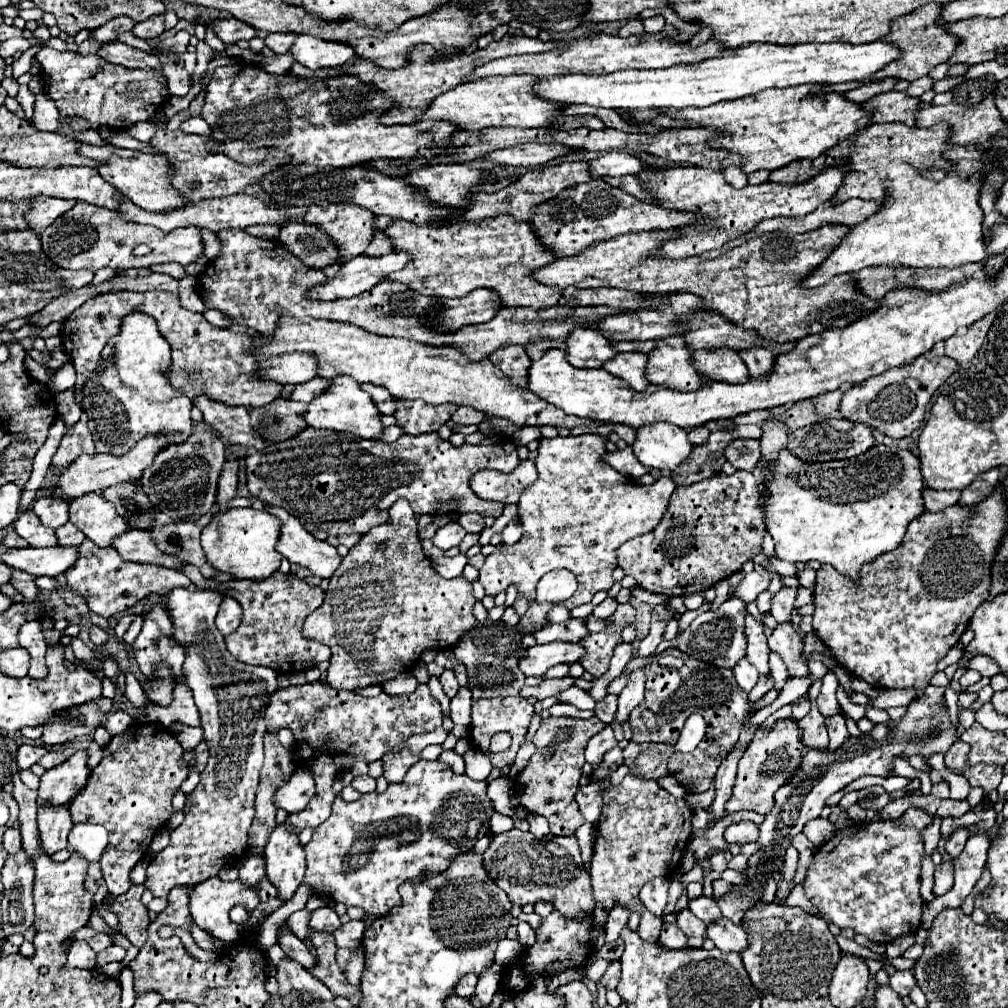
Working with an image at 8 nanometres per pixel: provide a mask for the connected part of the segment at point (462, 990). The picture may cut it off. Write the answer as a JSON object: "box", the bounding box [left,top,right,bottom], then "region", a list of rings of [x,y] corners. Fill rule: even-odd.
{"box":[454,974,478,996],"region":[[[474,974],[462,976],[462,980],[460,980],[460,982],[456,984],[456,988],[454,988],[454,994],[456,994],[456,996],[472,996],[476,982],[478,982],[478,976],[474,976]]]}

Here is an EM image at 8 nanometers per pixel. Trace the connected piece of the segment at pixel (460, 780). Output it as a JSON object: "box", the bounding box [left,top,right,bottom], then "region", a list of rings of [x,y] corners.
{"box":[304,760,494,916],"region":[[[420,760],[410,768],[404,782],[388,784],[386,792],[362,794],[356,802],[344,802],[340,790],[344,786],[344,776],[334,782],[336,800],[332,804],[332,814],[322,822],[308,844],[308,868],[304,884],[308,884],[316,894],[328,894],[328,898],[342,902],[346,906],[360,906],[368,914],[384,916],[390,908],[402,904],[398,888],[404,882],[422,882],[430,876],[444,872],[452,860],[470,850],[474,840],[490,832],[490,818],[494,814],[492,800],[486,794],[486,780],[472,780],[466,774],[454,774],[444,762]]]}

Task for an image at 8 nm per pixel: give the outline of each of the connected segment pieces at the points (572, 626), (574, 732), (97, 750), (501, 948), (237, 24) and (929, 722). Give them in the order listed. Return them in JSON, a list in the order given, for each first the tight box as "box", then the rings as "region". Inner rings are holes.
[{"box":[534,618,588,644],"region":[[[572,618],[572,620],[560,622],[560,624],[544,626],[542,630],[534,632],[534,638],[536,638],[536,644],[548,644],[548,642],[554,642],[554,640],[580,642],[582,636],[586,636],[586,634],[588,634],[588,628],[586,628],[584,620]]]},{"box":[515,716,604,836],"region":[[[592,716],[590,720],[576,720],[576,718],[546,718],[542,720],[538,732],[534,734],[534,744],[538,746],[536,756],[530,760],[532,768],[524,768],[515,783],[515,793],[518,802],[528,808],[532,814],[540,814],[550,822],[550,832],[554,836],[574,836],[574,832],[584,824],[584,816],[578,810],[576,804],[576,790],[578,790],[578,780],[582,776],[582,766],[584,766],[584,750],[588,740],[598,734],[604,728],[604,724]],[[570,728],[570,736],[564,740],[556,740],[556,754],[550,760],[544,760],[540,756],[542,748],[546,744],[552,744],[552,738],[556,738],[556,730]]]},{"box":[86,740,102,768],"region":[[[92,740],[86,752],[88,752],[88,768],[96,768],[96,764],[102,760],[102,748]]]},{"box":[494,938,522,966],"region":[[[504,938],[504,940],[498,942],[494,962],[500,964],[500,966],[510,966],[510,964],[518,958],[520,952],[522,952],[522,946],[520,946],[518,940],[508,940],[508,938]]]},{"box":[208,18,256,44],"region":[[[228,18],[228,20],[212,20],[208,22],[208,26],[212,26],[212,30],[216,32],[216,36],[224,42],[224,44],[236,44],[238,40],[250,40],[256,36],[256,32],[242,24],[240,20]]]},{"box":[718,686,956,924],"region":[[[928,686],[924,694],[908,704],[906,714],[898,722],[890,724],[874,724],[874,728],[866,734],[850,736],[838,750],[820,750],[820,748],[804,748],[802,750],[802,762],[796,774],[778,788],[774,794],[774,808],[770,814],[766,814],[766,820],[760,824],[760,852],[750,856],[748,862],[748,884],[736,886],[734,892],[718,900],[718,906],[722,914],[736,924],[742,924],[744,912],[758,902],[756,892],[764,888],[768,878],[760,876],[770,876],[772,872],[780,872],[784,864],[784,854],[786,848],[790,846],[790,838],[802,832],[804,824],[818,818],[826,798],[850,782],[862,778],[862,776],[882,776],[888,778],[894,774],[894,758],[910,758],[910,756],[922,756],[924,762],[928,764],[932,754],[944,754],[950,750],[950,746],[956,742],[956,728],[950,724],[950,714],[944,706],[944,688]]]}]

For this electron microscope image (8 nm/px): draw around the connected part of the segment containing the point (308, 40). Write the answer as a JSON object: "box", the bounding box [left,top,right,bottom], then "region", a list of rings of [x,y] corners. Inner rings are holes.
{"box":[290,36,354,70],"region":[[[298,36],[290,48],[290,54],[296,62],[310,70],[320,68],[334,68],[350,62],[354,56],[354,50],[346,44],[330,44],[326,40],[318,40],[314,36]]]}

